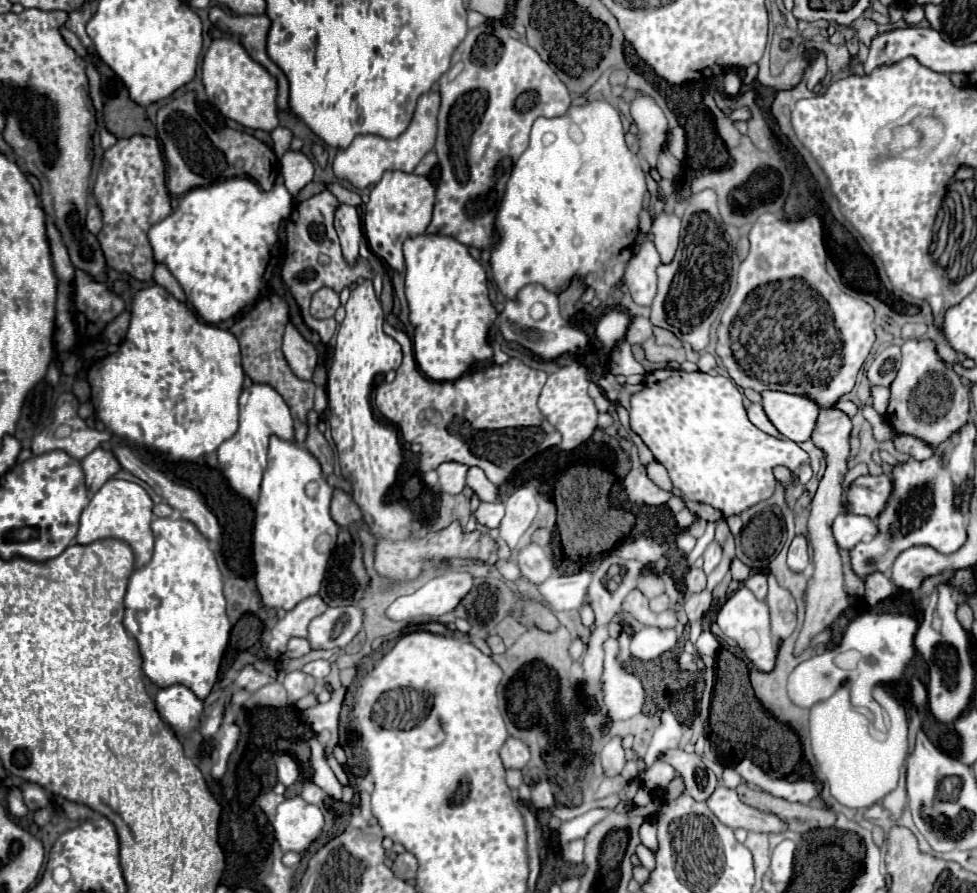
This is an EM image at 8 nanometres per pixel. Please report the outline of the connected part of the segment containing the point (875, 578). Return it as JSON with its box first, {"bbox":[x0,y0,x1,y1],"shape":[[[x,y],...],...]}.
{"bbox":[865,573,897,607],"shape":[[[873,573],[865,581],[865,601],[875,607],[879,601],[891,597],[897,593],[897,587],[891,583],[891,579],[883,573]]]}

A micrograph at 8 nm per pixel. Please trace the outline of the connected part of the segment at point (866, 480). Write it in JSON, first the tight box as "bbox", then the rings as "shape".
{"bbox":[841,475,891,517],"shape":[[[887,475],[857,477],[843,491],[843,501],[841,501],[843,513],[877,517],[879,509],[883,509],[889,495],[891,495],[891,479]]]}

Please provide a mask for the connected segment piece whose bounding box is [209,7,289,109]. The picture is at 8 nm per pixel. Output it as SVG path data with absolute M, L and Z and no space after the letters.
M211 7L209 19L223 33L237 35L241 39L241 45L245 45L245 51L257 63L261 63L271 75L277 77L277 81L279 81L277 105L279 105L279 109L287 109L287 93L289 93L287 79L281 73L281 69L267 57L267 51L265 51L265 39L267 39L267 31L271 25L269 17L267 15L235 15L235 13L227 13L221 7Z

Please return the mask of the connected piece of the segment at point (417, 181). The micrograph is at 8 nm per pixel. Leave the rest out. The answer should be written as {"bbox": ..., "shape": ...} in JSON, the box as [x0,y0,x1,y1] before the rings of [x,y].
{"bbox":[365,171,435,273],"shape":[[[385,171],[383,179],[371,189],[369,203],[365,205],[365,237],[371,251],[393,271],[401,273],[403,263],[403,241],[409,237],[417,237],[425,233],[425,227],[431,221],[435,203],[435,187],[427,177],[419,177],[403,171]]]}

